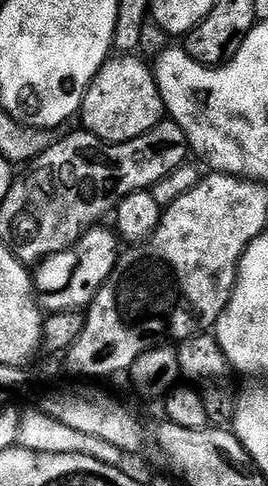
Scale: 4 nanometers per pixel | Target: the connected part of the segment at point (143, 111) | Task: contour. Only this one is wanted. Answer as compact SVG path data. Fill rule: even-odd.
M132 54L106 60L81 103L79 120L85 123L84 131L95 134L108 144L122 144L139 138L160 124L166 115L154 69L150 65L148 68L144 59L137 58Z

